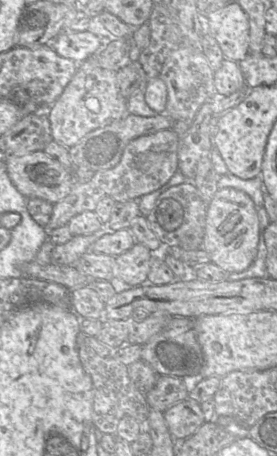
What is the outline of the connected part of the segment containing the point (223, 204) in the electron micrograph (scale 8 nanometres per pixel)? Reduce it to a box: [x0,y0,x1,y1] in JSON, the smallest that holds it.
[201,188,259,273]

